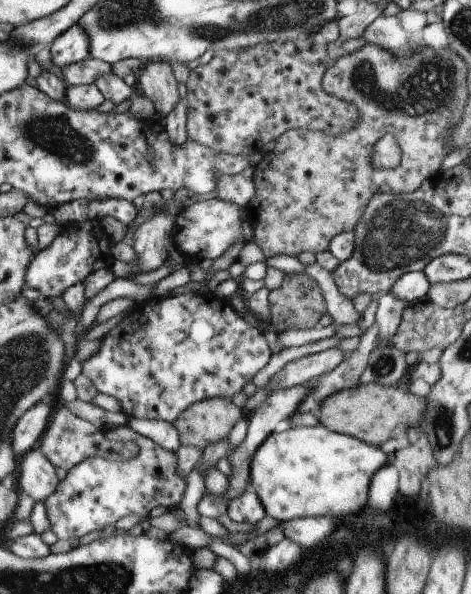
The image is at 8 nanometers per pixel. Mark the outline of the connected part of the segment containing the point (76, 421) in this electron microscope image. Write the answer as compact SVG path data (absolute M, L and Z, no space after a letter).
M66 404L59 405L53 417L50 418L45 433L41 438L40 448L44 450L44 453L56 467L60 467L66 472L69 472L89 457L102 456L110 460L131 461L141 452L136 443L122 443L111 440L106 433L102 433L98 426L76 415Z

